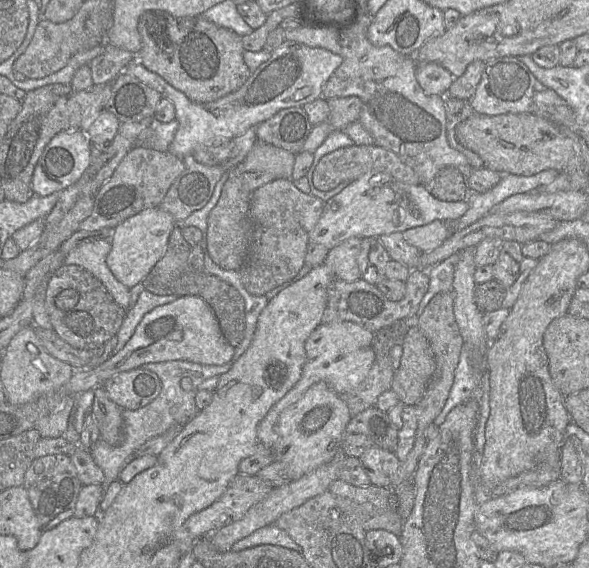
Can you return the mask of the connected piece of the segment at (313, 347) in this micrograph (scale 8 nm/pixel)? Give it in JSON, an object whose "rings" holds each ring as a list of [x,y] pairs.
{"rings":[[[338,322],[318,325],[305,342],[306,362],[302,375],[294,387],[275,403],[257,427],[257,438],[269,449],[274,449],[278,440],[280,414],[296,403],[315,383],[324,382],[338,395],[356,388],[367,376],[374,361],[373,332],[353,322]]]}

